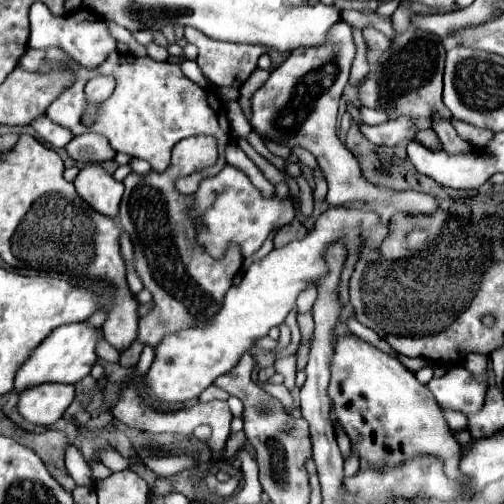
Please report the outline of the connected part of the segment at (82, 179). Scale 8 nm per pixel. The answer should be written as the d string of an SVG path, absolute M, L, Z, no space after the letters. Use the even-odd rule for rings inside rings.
M85 165L75 177L77 193L103 215L115 217L119 211L119 201L123 195L123 183L115 181L101 165Z

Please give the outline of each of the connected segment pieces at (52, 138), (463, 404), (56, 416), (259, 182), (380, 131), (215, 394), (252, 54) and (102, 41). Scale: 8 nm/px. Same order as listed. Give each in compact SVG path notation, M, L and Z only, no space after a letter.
M41 117L41 119L33 121L31 127L41 135L41 139L51 143L53 147L65 147L75 137L67 127L51 123L51 119L47 119L47 117Z
M453 367L443 377L433 377L425 387L439 405L461 413L479 411L487 391L487 385L465 367Z
M43 383L19 395L17 411L25 421L47 427L61 419L63 411L69 407L73 397L73 385Z
M229 143L229 147L227 147L227 163L241 169L251 179L251 183L263 193L263 197L271 199L275 195L275 187L263 177L263 173L257 169L257 165L241 151L241 147L237 143Z
M409 117L391 119L387 123L381 123L381 125L375 125L375 127L361 125L359 129L375 145L397 145L401 141L413 141L415 135L417 135L415 123L411 123Z
M207 387L201 395L199 395L199 403L207 403L207 401L213 401L213 399L227 399L229 395L217 387Z
M187 27L187 29L185 29L185 39L187 39L189 43L197 45L197 49L199 49L197 63L199 63L199 67L203 69L203 73L207 75L207 79L209 79L213 85L219 85L219 87L223 87L223 85L241 87L241 85L247 81L247 77L255 71L259 55L263 55L263 53L267 51L265 45L214 40L203 33L199 33L199 31L193 29L193 27Z
M33 3L29 11L29 19L31 19L31 37L29 37L31 49L61 47L75 63L79 63L81 67L89 67L89 69L99 67L109 57L109 53L115 51L117 41L111 37L107 29L107 21L91 13L89 9L79 9L63 17L53 17L43 3Z

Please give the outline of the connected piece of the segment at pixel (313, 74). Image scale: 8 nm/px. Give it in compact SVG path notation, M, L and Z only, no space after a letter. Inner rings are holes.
M339 21L331 27L327 35L327 43L319 47L301 49L301 53L289 53L289 57L271 73L265 85L253 95L251 109L253 119L251 125L257 133L273 139L277 143L285 143L289 147L305 147L317 159L327 183L327 205L337 207L349 201L365 201L365 203L379 203L391 205L397 211L411 213L411 215L425 215L433 213L439 203L425 193L417 191L389 191L383 187L371 187L361 179L361 169L351 151L339 141L335 133L337 109L343 87L347 85L351 63L355 59L355 43L353 43L353 29Z

